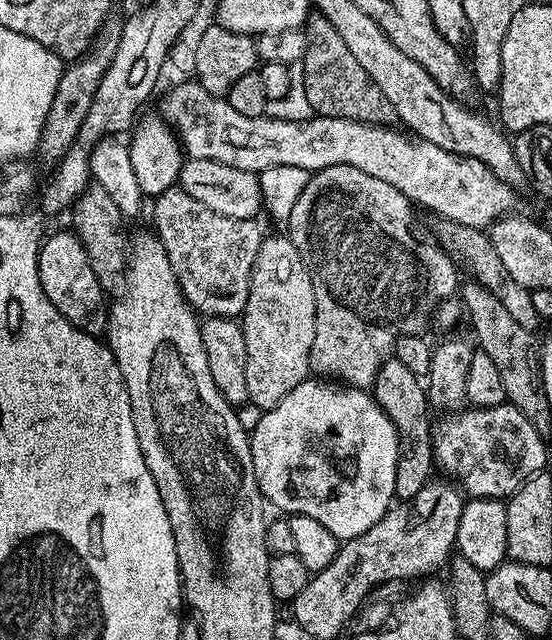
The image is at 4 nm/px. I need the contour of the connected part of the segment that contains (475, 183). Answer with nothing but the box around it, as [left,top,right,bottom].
[159,80,516,231]

